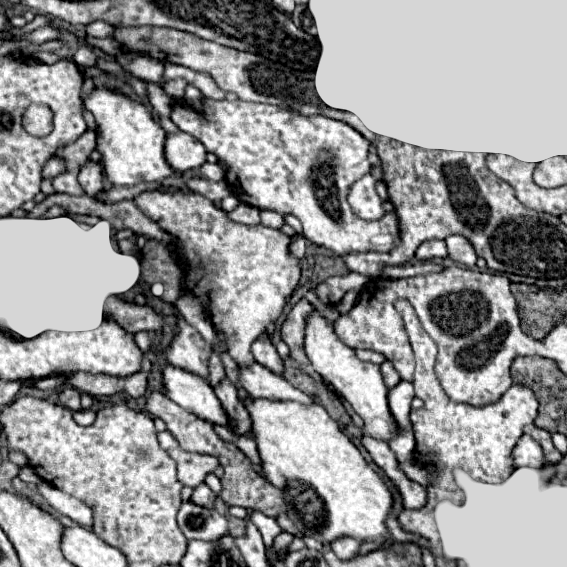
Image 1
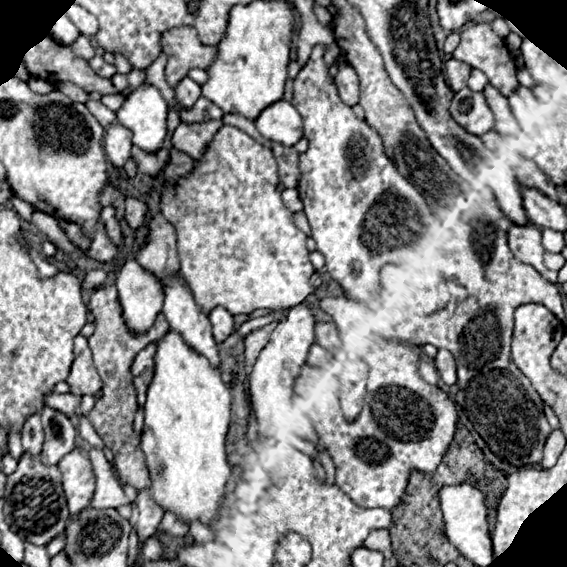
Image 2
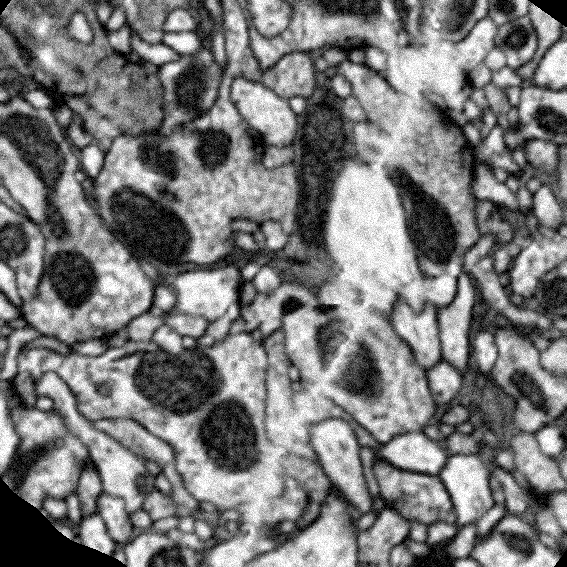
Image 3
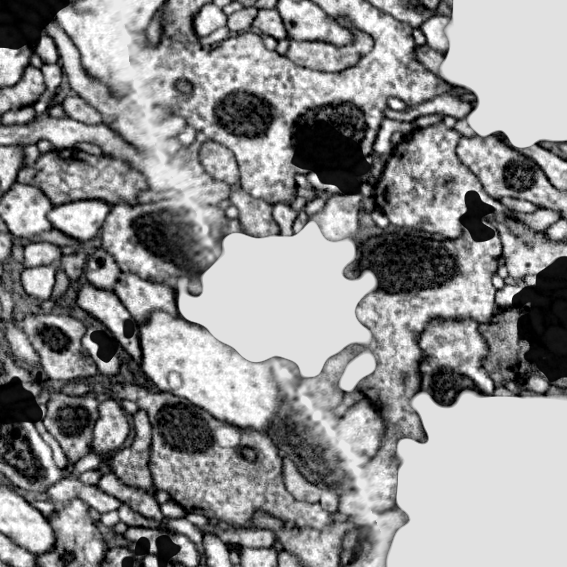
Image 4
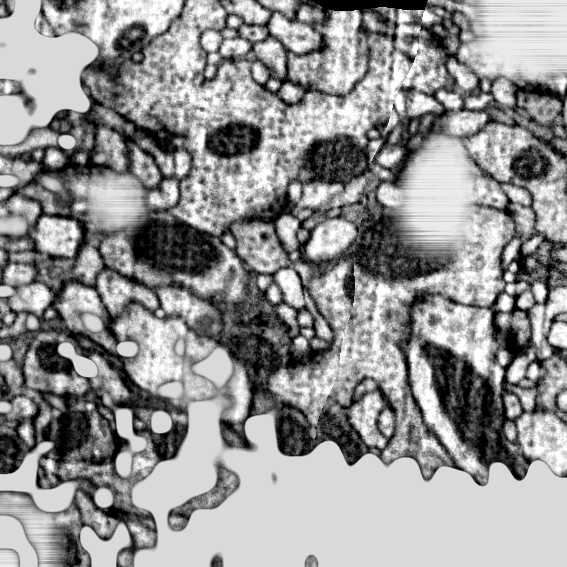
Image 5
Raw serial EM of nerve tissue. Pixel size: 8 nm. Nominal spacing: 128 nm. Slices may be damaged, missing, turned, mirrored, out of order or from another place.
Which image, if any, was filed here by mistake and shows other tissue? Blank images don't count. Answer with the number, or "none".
none

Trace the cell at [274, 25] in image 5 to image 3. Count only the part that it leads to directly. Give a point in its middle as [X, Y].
[124, 475]

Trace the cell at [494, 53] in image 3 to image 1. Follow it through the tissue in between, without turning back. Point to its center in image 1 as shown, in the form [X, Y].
[199, 524]

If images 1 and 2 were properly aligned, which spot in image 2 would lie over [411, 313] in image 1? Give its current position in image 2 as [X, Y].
[366, 379]

